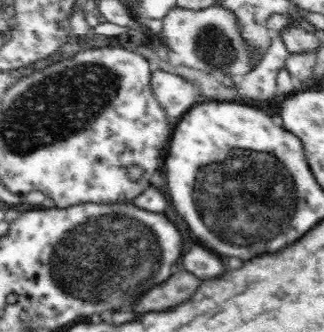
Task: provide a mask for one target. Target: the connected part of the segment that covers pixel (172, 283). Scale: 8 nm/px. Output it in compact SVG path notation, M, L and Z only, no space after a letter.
M177 270L164 284L160 283L160 286L150 287L144 294L141 294L132 310L142 315L150 310L156 310L156 312L168 310L180 304L182 300L190 298L194 290L198 288L198 284L200 280L194 274L186 270Z

